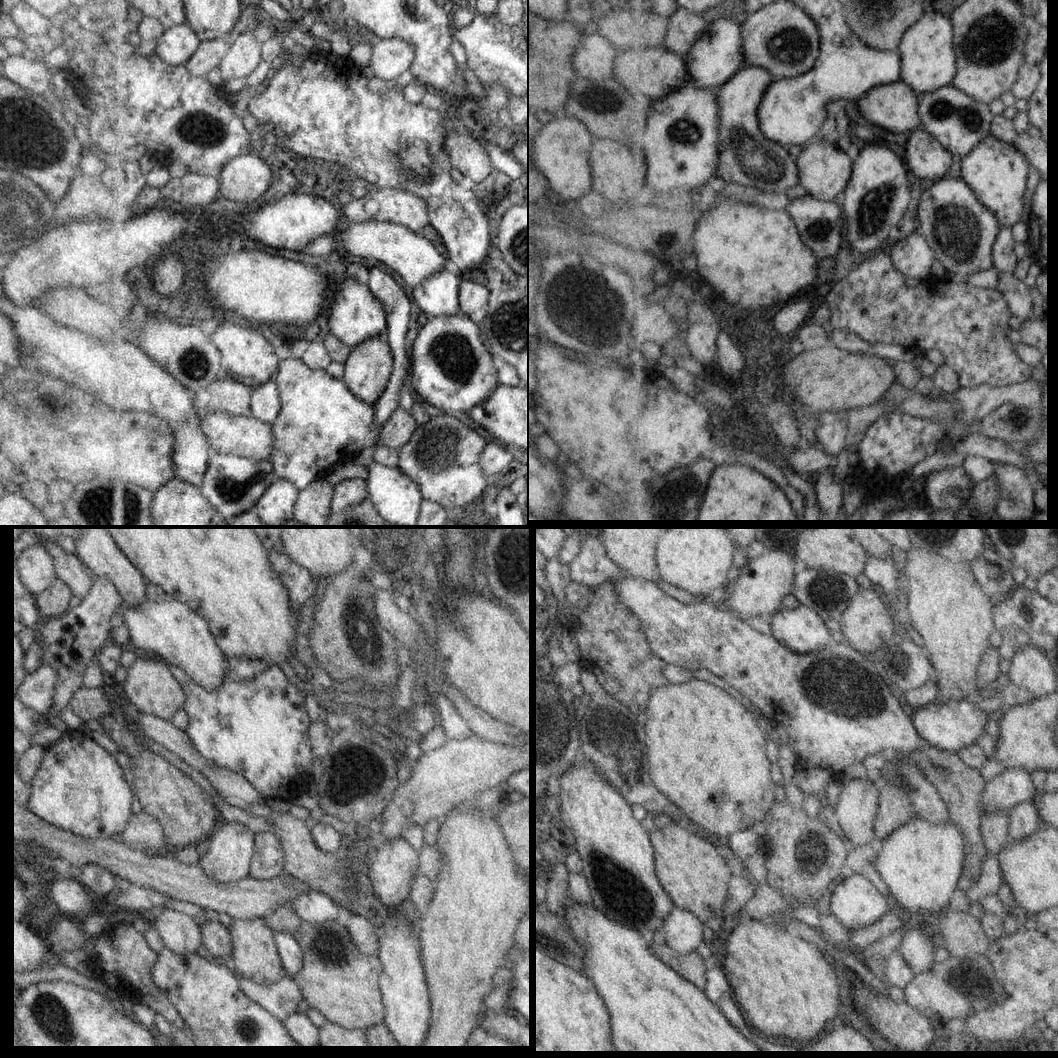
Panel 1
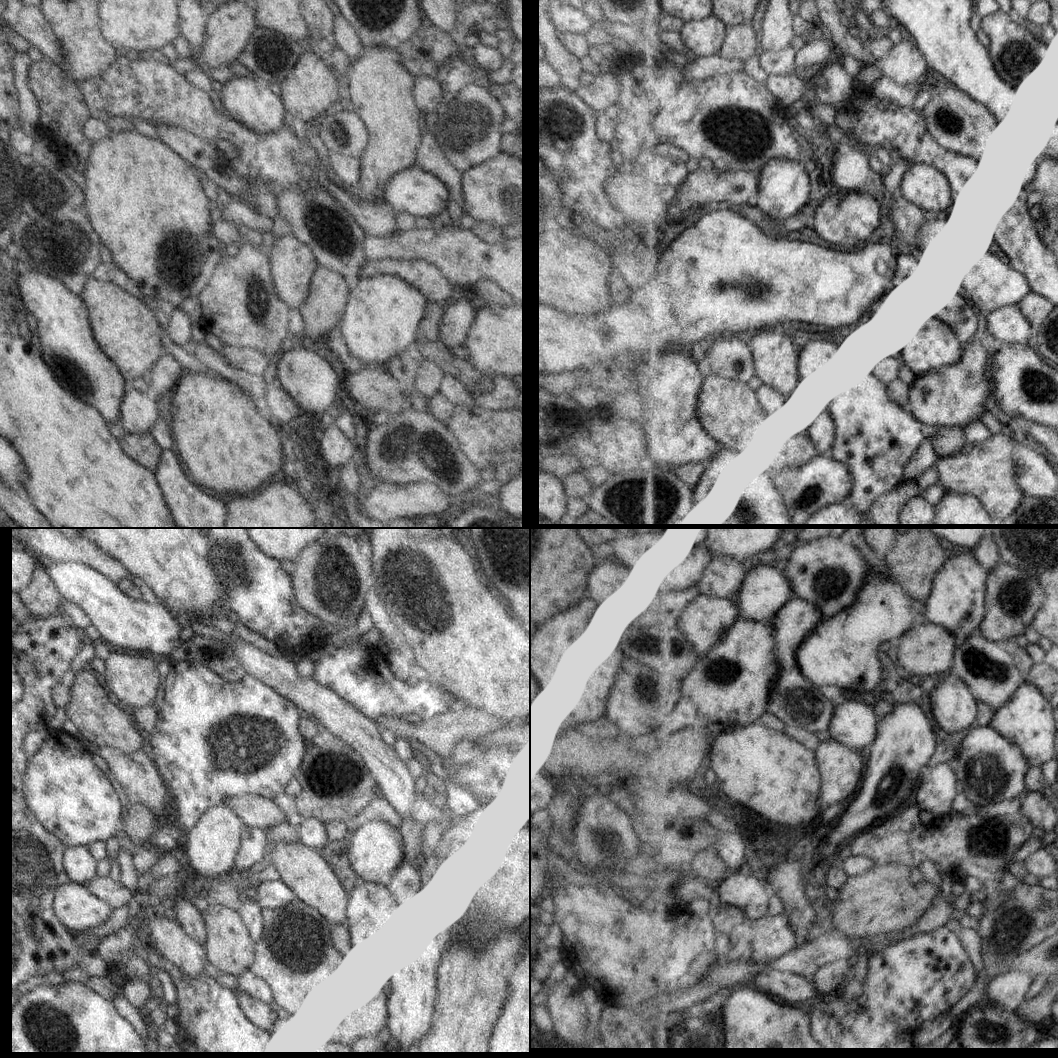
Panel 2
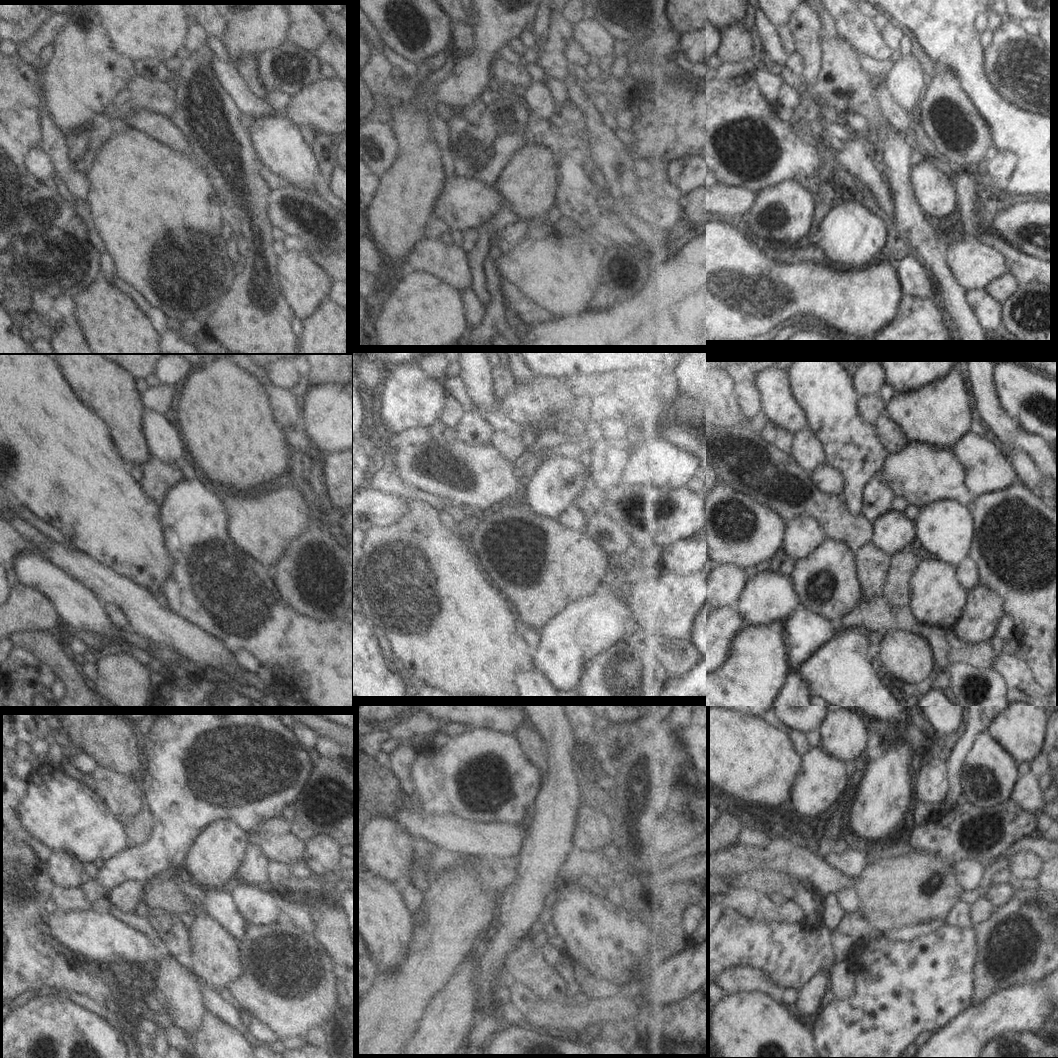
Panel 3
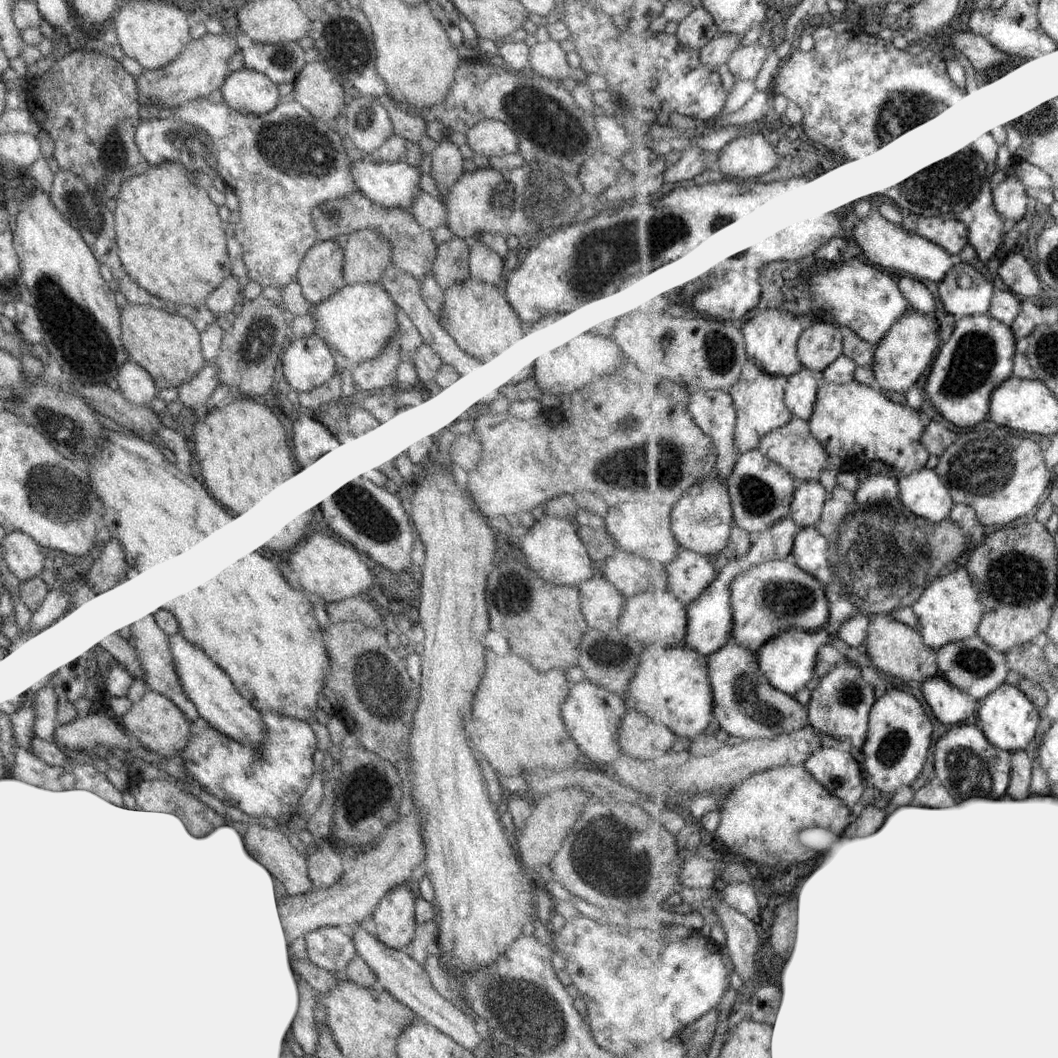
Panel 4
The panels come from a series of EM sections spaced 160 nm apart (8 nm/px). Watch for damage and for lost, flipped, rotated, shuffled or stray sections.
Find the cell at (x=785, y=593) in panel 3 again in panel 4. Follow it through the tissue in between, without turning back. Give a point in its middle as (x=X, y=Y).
(x=710, y=618)

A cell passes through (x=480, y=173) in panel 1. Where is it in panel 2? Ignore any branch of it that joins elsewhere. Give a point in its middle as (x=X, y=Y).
(x=956, y=123)

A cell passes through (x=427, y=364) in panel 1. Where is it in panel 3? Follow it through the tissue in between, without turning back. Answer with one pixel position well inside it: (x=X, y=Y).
(x=1051, y=408)

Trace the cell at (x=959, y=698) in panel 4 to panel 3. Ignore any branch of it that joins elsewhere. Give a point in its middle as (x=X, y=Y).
(x=943, y=707)

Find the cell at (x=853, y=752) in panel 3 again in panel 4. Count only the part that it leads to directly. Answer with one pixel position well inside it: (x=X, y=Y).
(x=840, y=707)

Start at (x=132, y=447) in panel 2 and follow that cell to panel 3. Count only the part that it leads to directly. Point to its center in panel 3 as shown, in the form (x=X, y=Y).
(x=157, y=478)

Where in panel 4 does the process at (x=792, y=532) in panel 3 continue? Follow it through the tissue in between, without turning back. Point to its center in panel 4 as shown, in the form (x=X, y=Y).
(x=807, y=509)

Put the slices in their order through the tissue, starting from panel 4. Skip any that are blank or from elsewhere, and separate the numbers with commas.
4, 1, 2, 3

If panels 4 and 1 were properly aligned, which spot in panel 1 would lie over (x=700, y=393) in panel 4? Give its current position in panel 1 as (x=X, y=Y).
(x=167, y=384)

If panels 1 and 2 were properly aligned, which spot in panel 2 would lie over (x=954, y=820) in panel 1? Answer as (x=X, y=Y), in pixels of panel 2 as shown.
(x=396, y=283)

